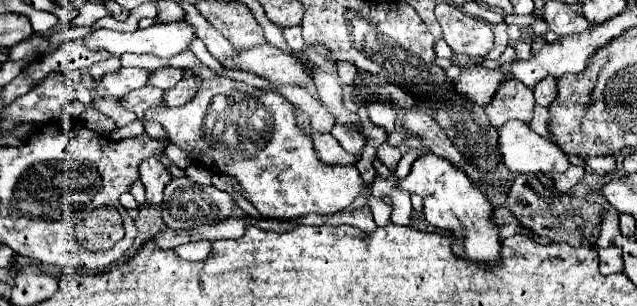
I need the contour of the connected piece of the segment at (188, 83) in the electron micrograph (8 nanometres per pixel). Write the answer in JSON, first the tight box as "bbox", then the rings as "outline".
{"bbox":[163,76,197,108],"outline":[[[191,76],[187,80],[179,80],[171,90],[167,90],[163,94],[163,106],[169,106],[169,108],[175,108],[175,106],[181,106],[185,102],[189,102],[193,98],[193,92],[197,92],[197,80]]]}

